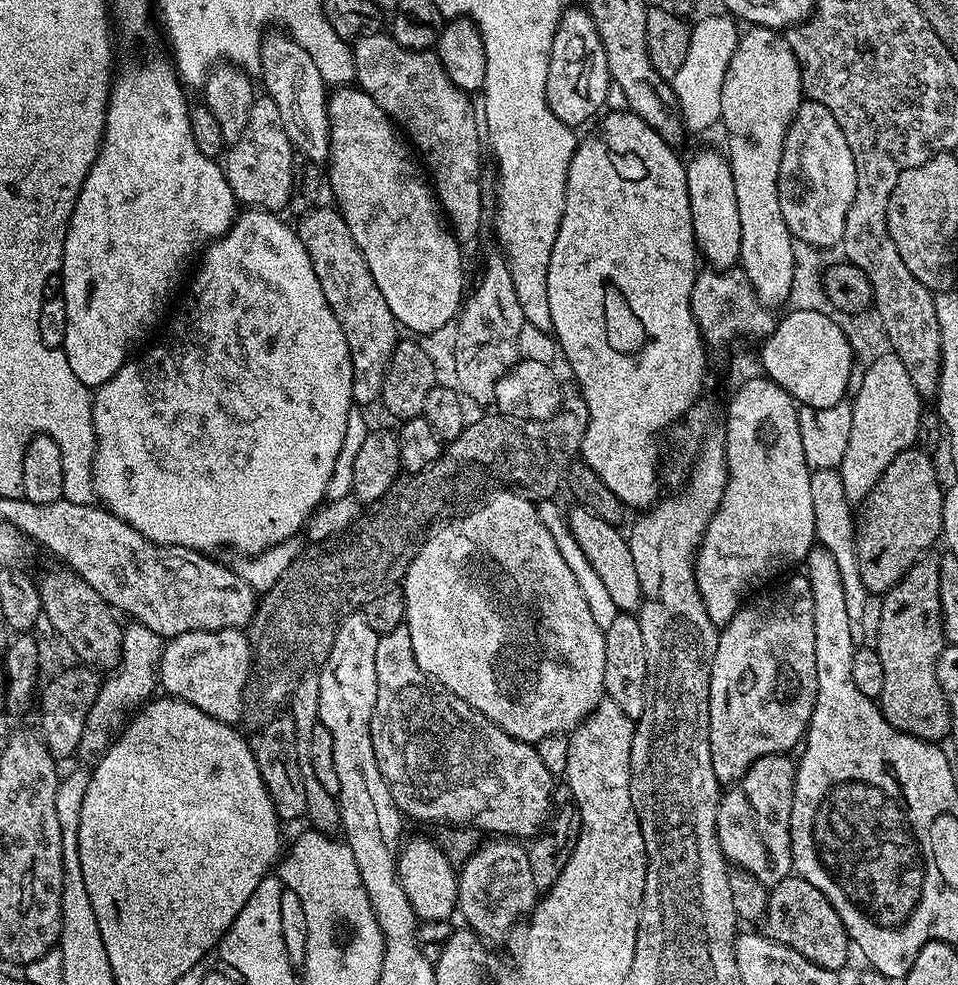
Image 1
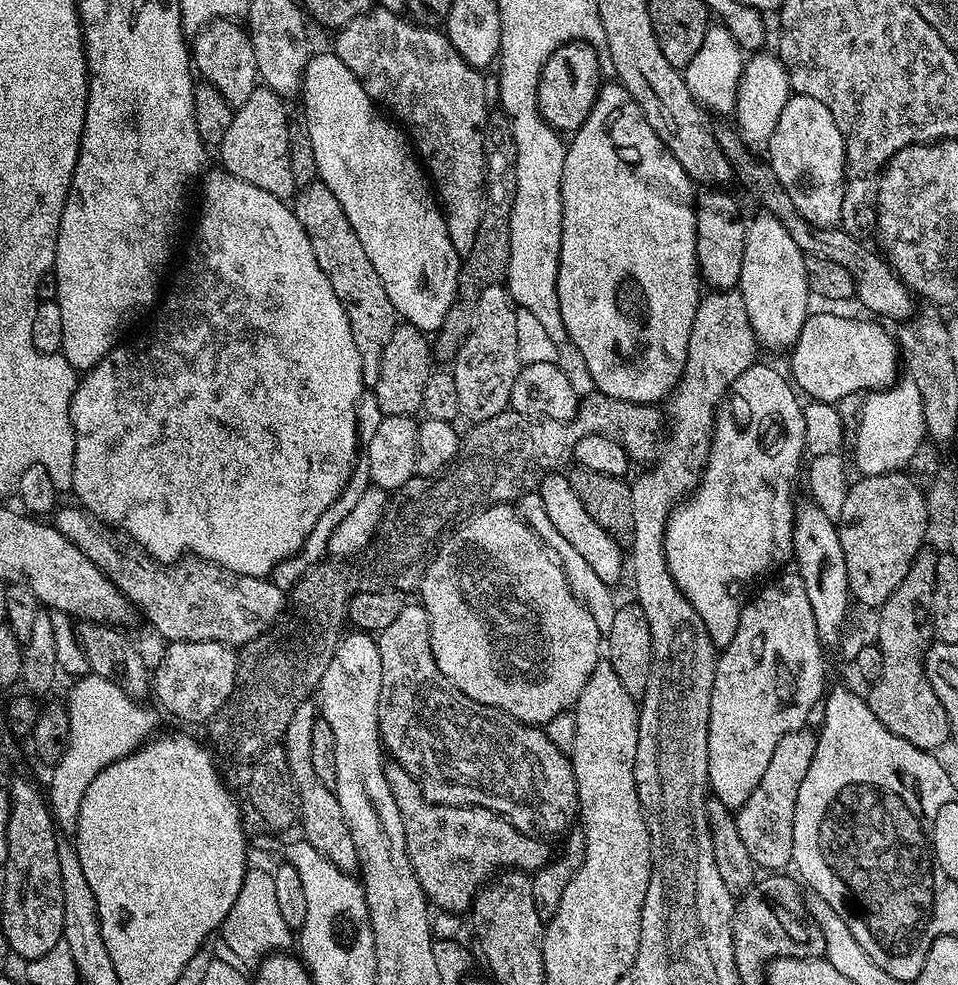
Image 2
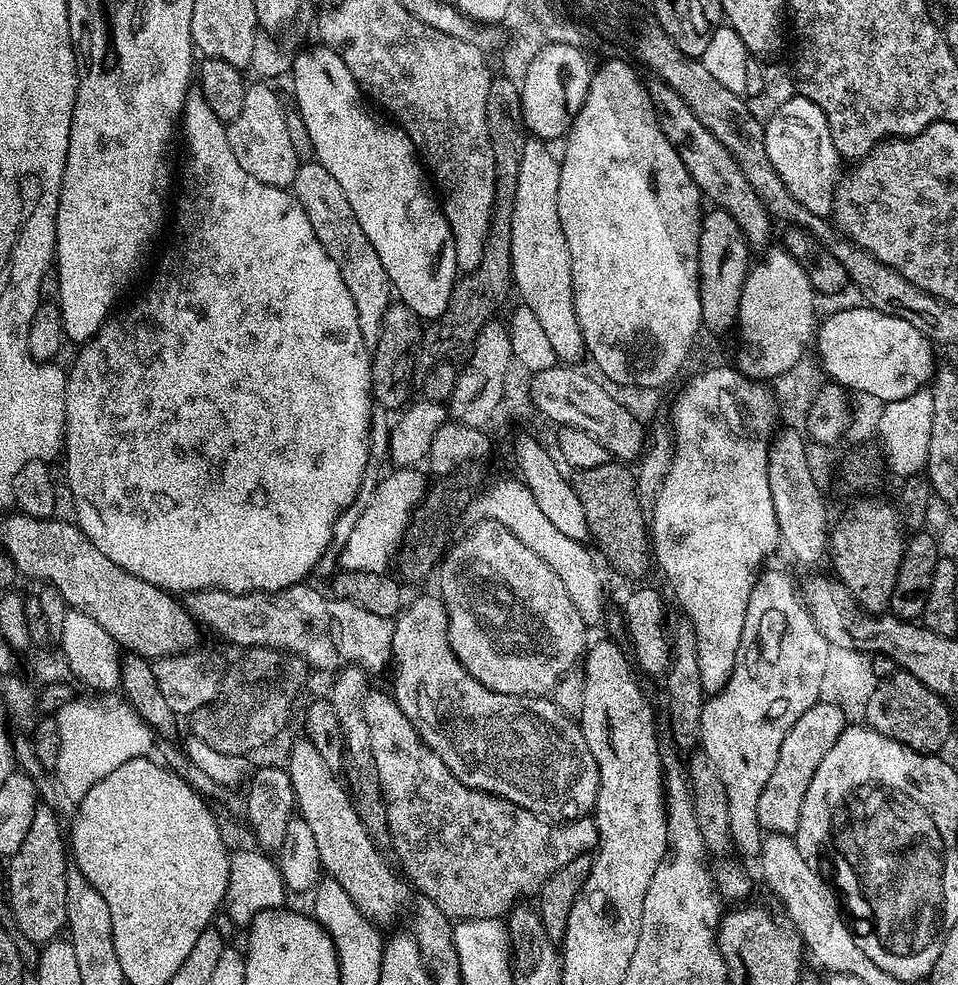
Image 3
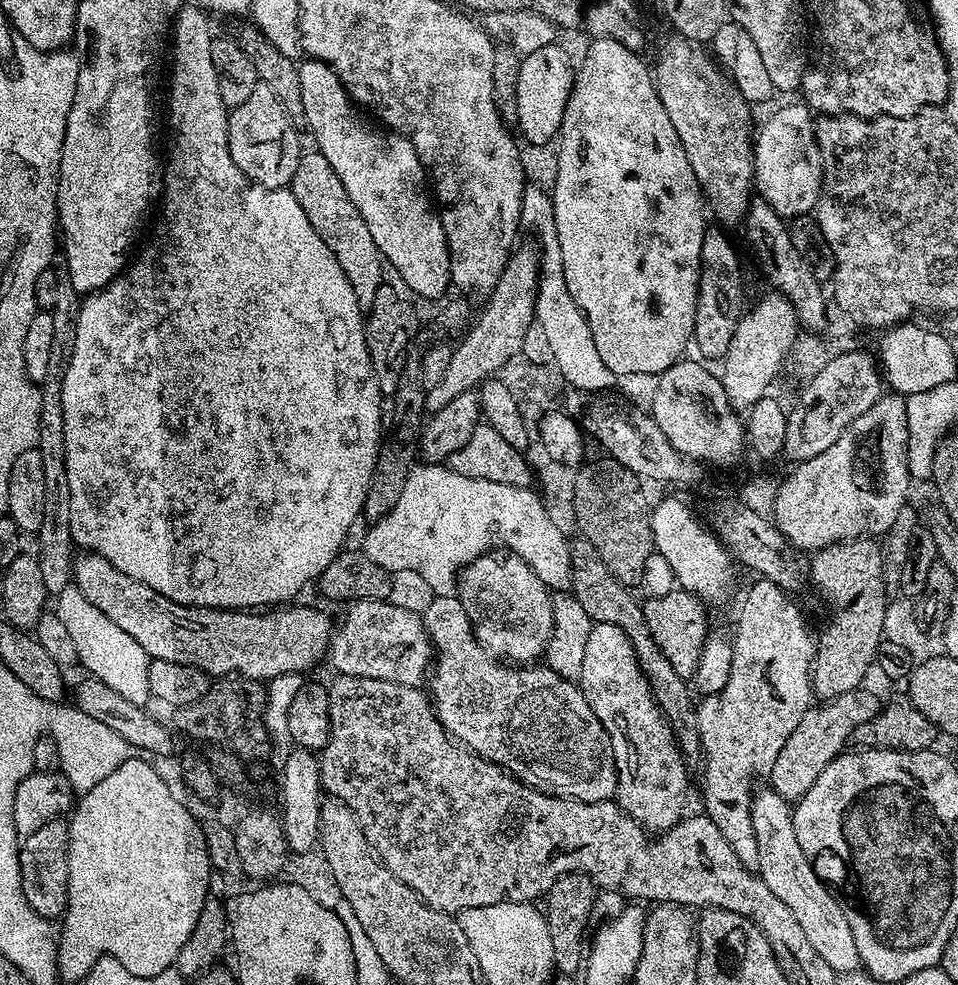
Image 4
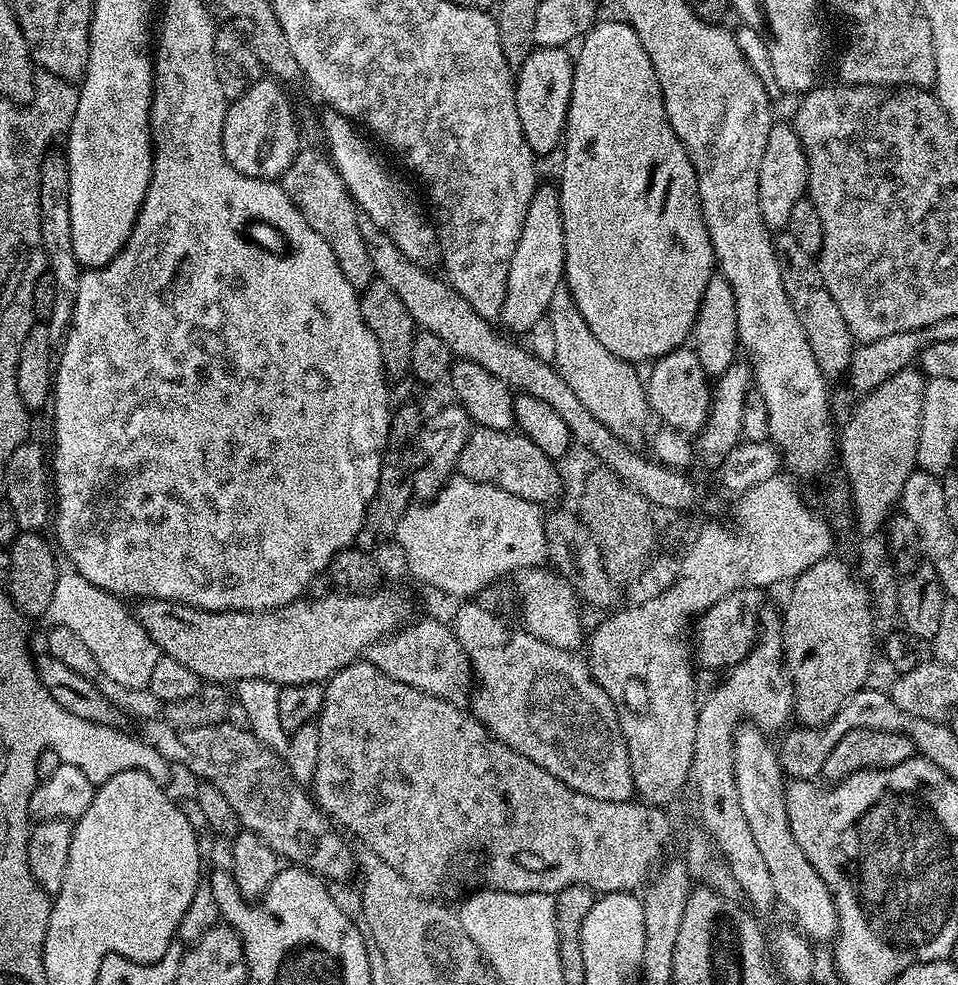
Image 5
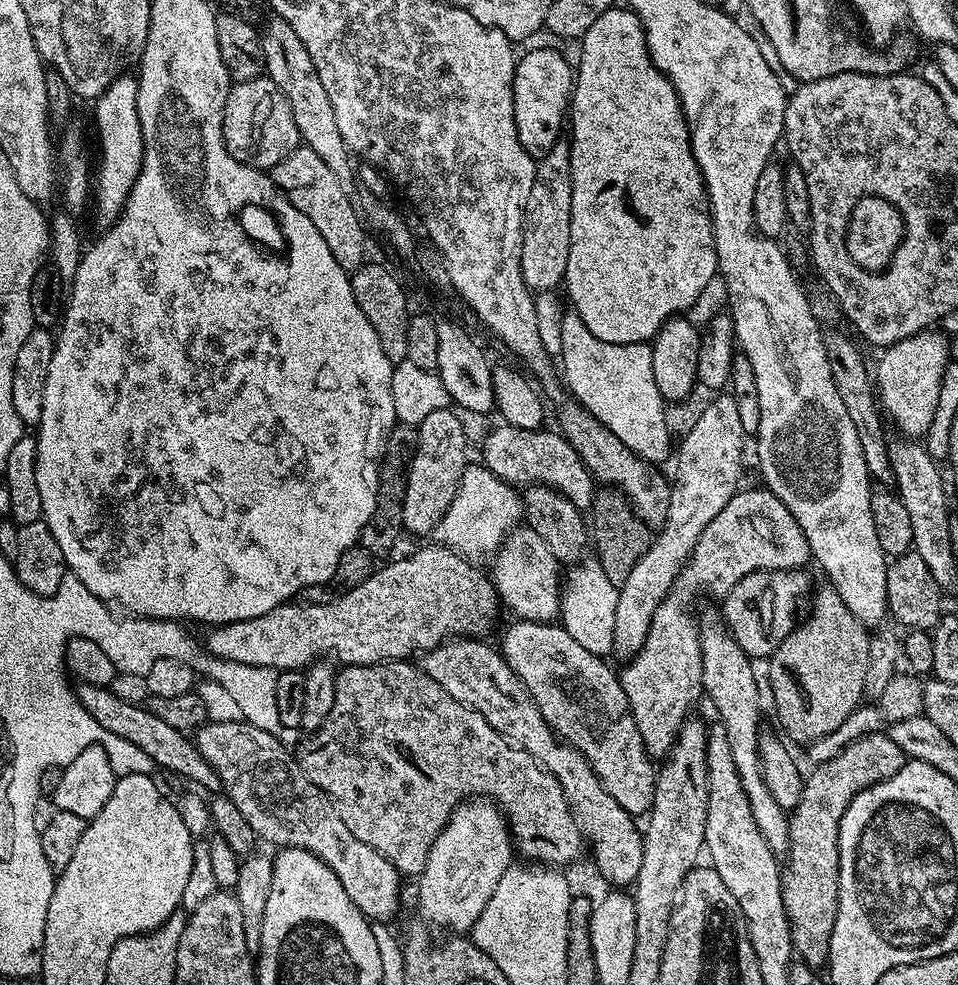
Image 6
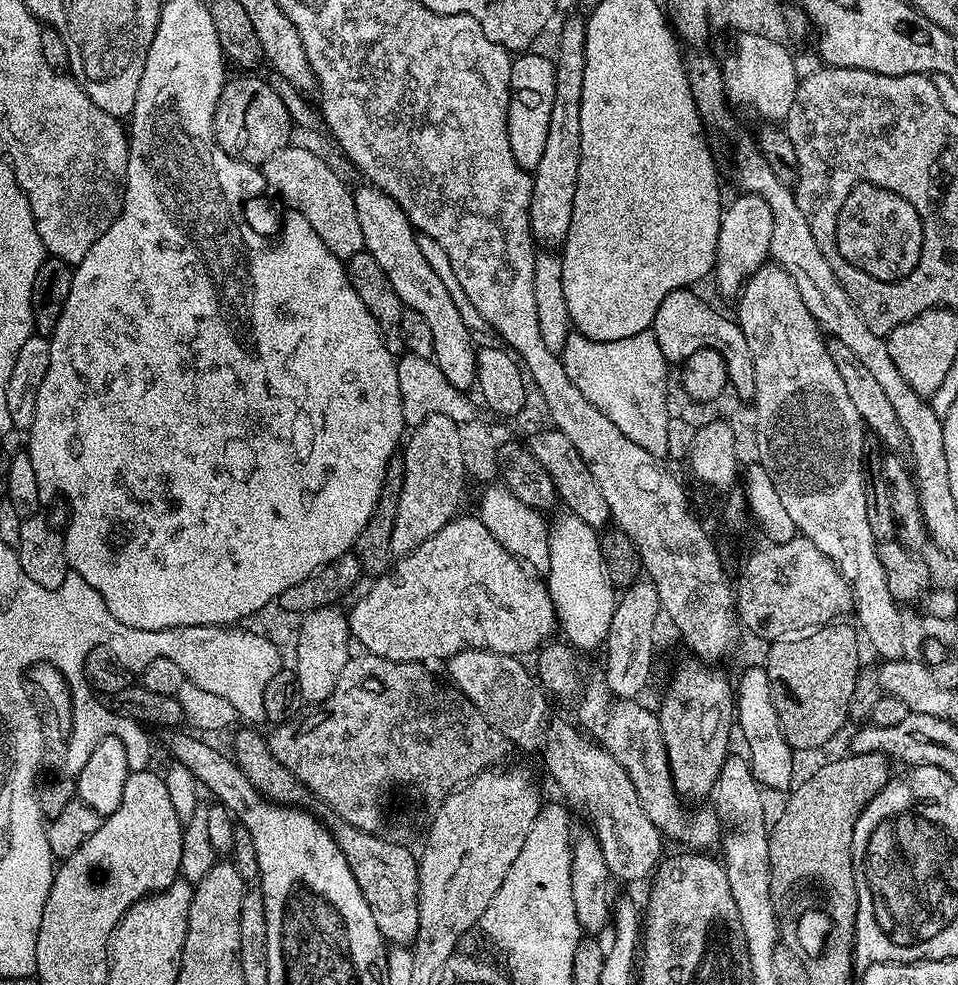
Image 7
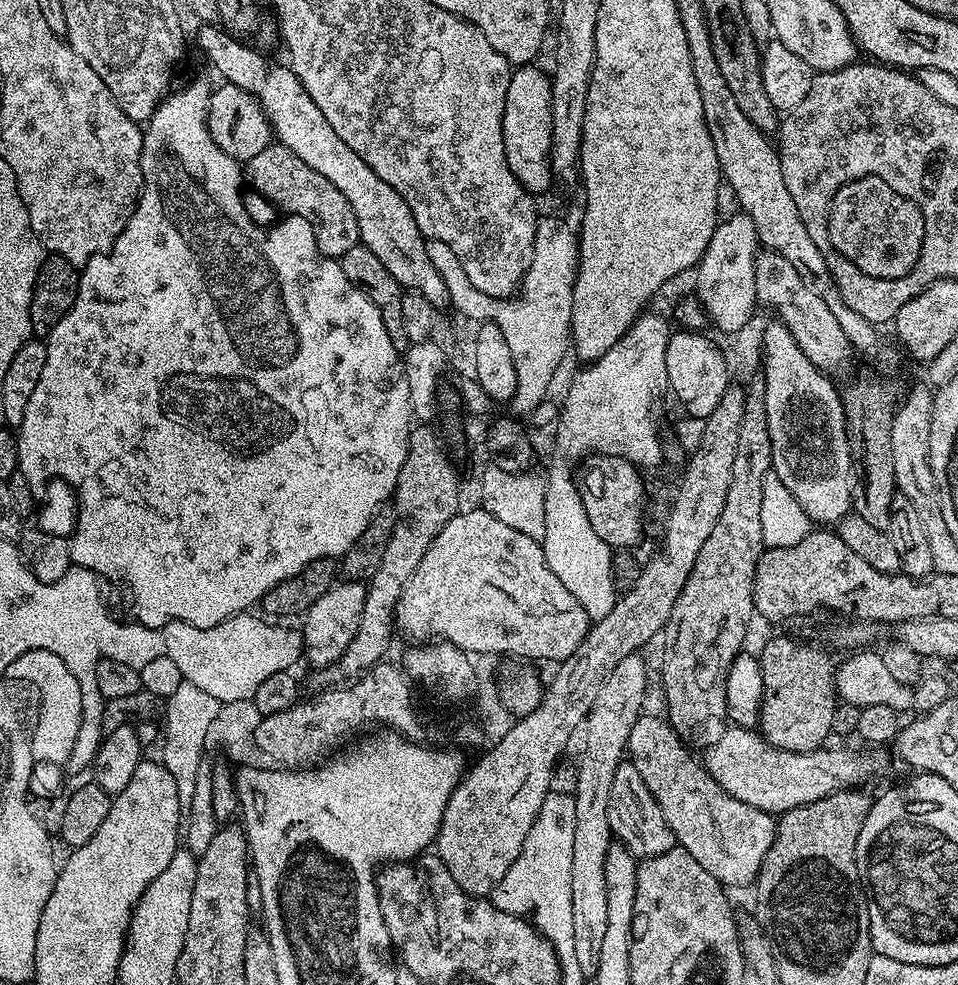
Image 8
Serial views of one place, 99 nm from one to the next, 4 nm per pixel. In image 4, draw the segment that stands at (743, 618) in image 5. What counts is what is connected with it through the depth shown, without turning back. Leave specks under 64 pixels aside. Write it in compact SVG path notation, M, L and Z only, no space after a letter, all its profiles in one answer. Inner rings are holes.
M675 590L656 599L645 599L642 604L644 610L644 624L650 630L654 642L666 654L670 666L686 682L696 675L698 664L702 658L704 644L710 635L708 629L708 612L699 597L685 590Z

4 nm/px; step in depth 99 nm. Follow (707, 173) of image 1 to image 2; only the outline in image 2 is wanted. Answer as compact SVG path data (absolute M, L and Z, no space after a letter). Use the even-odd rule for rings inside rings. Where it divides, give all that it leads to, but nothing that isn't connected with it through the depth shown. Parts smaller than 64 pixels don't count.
M704 190L695 197L696 205L696 267L700 279L709 289L732 290L739 285L742 274L742 250L746 246L746 220L740 217L740 208L728 190Z

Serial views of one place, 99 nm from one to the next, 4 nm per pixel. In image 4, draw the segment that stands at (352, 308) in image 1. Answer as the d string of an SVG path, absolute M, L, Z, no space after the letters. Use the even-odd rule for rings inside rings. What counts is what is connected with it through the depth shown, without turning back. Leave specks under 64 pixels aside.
M318 150L305 151L298 162L298 170L294 170L294 178L290 191L298 198L298 206L310 218L310 226L318 230L318 238L330 246L330 254L338 258L338 266L342 266L342 274L346 274L346 282L354 290L354 298L358 298L361 309L367 310L374 302L374 294L378 294L380 285L385 283L384 268L386 261L381 256L378 246L374 246L374 238L362 222L362 214L358 214L358 206L350 202L350 194L346 194L346 186L342 186L342 178L334 174L334 166L326 162L326 158Z

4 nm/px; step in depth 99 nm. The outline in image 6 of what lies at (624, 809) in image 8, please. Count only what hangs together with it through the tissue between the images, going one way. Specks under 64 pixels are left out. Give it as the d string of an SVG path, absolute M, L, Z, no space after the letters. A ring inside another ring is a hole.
M480 638L446 640L437 648L423 653L424 672L434 678L434 682L438 682L438 686L442 686L450 698L458 698L458 702L482 714L482 718L486 718L486 722L490 722L498 734L519 748L526 749L546 771L558 778L558 786L562 786L562 794L566 794L574 822L590 848L592 844L592 856L596 859L597 870L612 883L609 885L635 885L638 870L642 870L644 854L644 838L641 829L636 829L637 821L604 789L600 779L592 773L584 753L579 752L573 744L565 744L556 735L552 725L546 722L546 718L542 718L526 686L504 661L503 655L493 645L492 649L484 643L488 642Z

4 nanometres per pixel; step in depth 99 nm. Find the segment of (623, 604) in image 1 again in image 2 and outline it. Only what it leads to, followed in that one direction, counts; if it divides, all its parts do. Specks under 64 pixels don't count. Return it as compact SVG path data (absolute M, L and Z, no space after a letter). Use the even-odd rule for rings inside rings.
M560 470L549 472L547 476L540 479L538 491L542 498L542 507L546 509L550 522L560 531L562 538L566 538L566 542L570 542L570 546L578 550L578 555L593 567L594 574L597 574L602 582L606 582L609 586L616 585L622 574L622 566L624 564L625 567L626 564L625 549L623 552L620 549L623 548L621 541L606 534L606 530L602 530L602 526L598 526L598 522L594 522L594 518L586 514L586 506L582 506L582 498L574 494L567 475Z

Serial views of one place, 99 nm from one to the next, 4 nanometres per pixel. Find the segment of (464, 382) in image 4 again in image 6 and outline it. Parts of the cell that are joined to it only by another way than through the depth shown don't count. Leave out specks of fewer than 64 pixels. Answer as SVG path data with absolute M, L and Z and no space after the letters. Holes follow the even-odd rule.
M562 138L554 144L550 154L539 157L534 186L530 186L530 198L526 198L522 226L522 278L536 294L555 289L563 281L566 258L570 258L571 153L569 141Z

